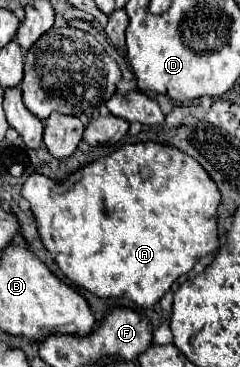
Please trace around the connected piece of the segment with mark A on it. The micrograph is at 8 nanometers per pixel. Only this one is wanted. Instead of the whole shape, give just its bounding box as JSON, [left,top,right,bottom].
[21,141,219,309]

